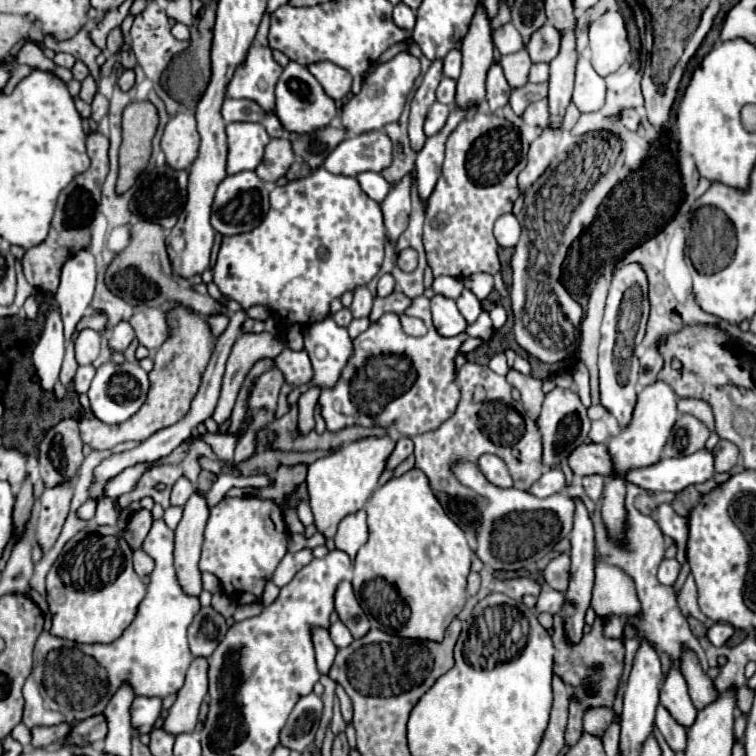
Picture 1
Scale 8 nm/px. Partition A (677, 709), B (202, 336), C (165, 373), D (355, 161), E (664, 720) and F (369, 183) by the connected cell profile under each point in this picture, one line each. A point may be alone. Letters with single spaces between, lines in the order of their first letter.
A
B C
D
E
F

